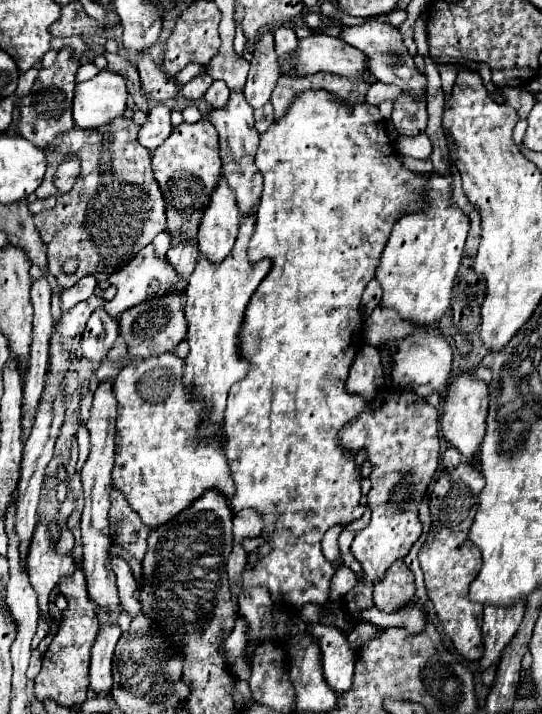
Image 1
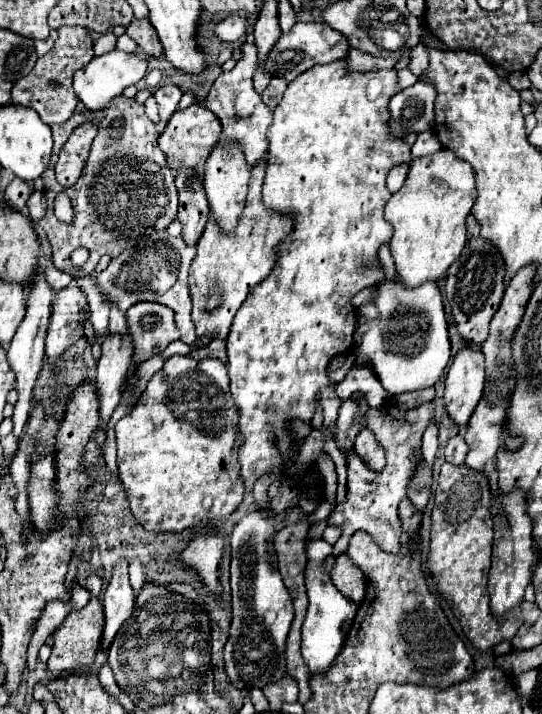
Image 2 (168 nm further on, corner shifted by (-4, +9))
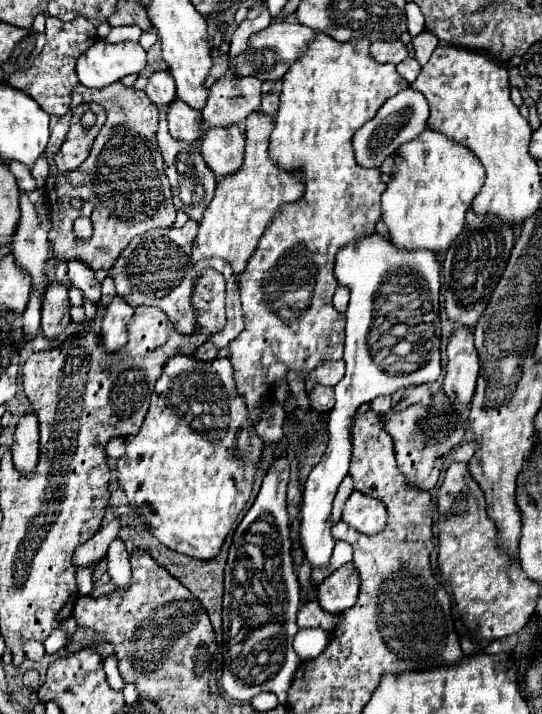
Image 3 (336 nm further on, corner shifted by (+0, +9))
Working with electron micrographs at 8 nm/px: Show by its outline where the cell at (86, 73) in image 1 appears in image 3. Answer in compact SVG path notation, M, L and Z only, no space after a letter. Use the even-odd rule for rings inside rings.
M119 26L119 28L111 28L109 36L107 36L107 42L119 42L119 40L139 40L141 36L141 28L139 26Z

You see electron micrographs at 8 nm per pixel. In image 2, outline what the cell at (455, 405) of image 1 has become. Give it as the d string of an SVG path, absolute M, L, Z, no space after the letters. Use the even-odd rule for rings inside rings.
M465 346L457 352L445 380L445 410L463 430L483 394L485 364L483 354Z

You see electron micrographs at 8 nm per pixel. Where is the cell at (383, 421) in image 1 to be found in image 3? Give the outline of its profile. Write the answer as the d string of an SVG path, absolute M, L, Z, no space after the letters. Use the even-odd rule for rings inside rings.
M353 492L343 508L343 522L365 534L377 534L387 522L387 510L379 500Z

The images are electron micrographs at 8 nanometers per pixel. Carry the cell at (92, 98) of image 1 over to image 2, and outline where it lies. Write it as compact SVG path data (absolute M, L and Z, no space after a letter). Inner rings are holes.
M111 50L103 56L93 58L85 68L81 68L79 72L75 72L73 76L73 88L77 98L85 104L87 110L95 112L95 110L103 110L109 106L109 102L117 96L123 94L123 90L127 86L137 84L147 72L147 60L135 56L135 54L127 54L127 52L119 52L119 50Z

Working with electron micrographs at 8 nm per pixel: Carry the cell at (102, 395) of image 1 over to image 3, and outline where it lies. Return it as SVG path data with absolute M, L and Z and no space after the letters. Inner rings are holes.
M115 296L107 306L103 316L103 344L109 352L119 350L127 342L127 322L135 314L135 308L129 306L121 296Z

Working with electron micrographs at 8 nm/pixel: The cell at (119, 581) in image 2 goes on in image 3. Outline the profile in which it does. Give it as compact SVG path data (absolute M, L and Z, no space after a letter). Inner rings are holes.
M115 538L107 550L107 572L111 576L111 582L115 582L117 588L125 588L131 578L131 566L129 566L129 552L125 550L123 540Z

